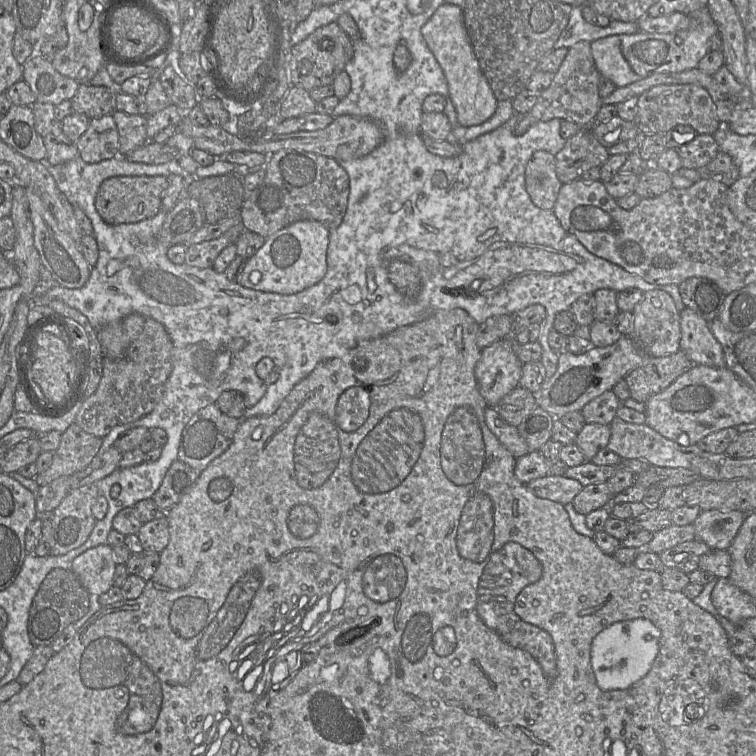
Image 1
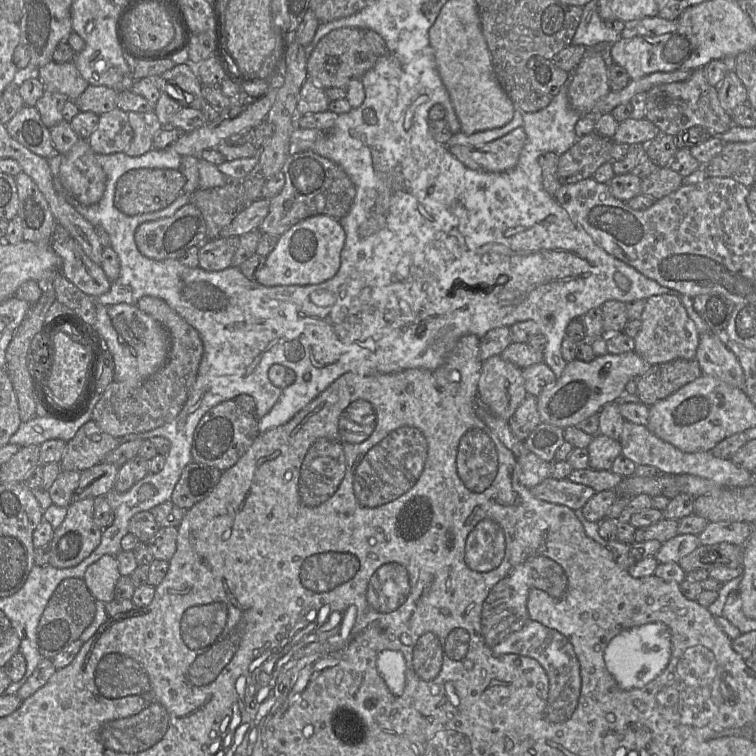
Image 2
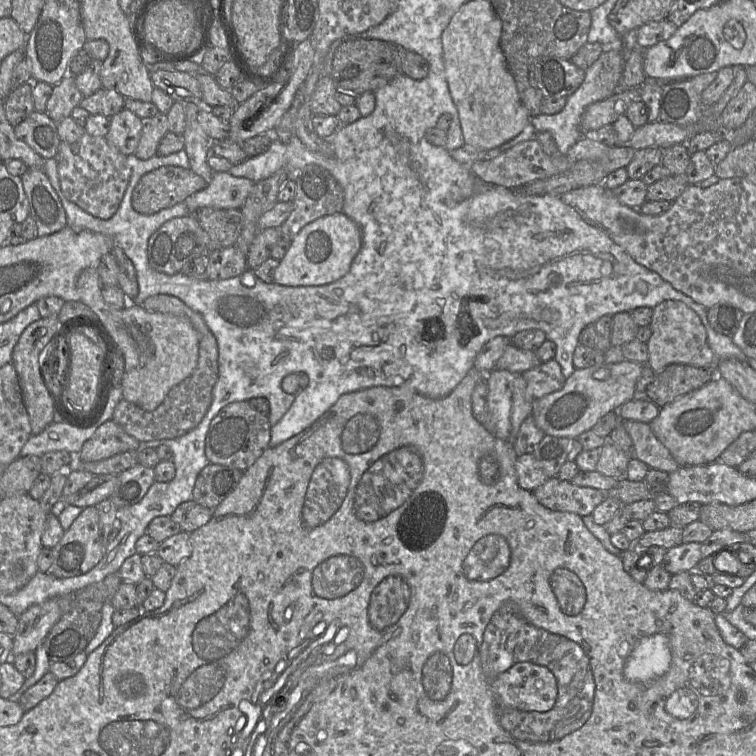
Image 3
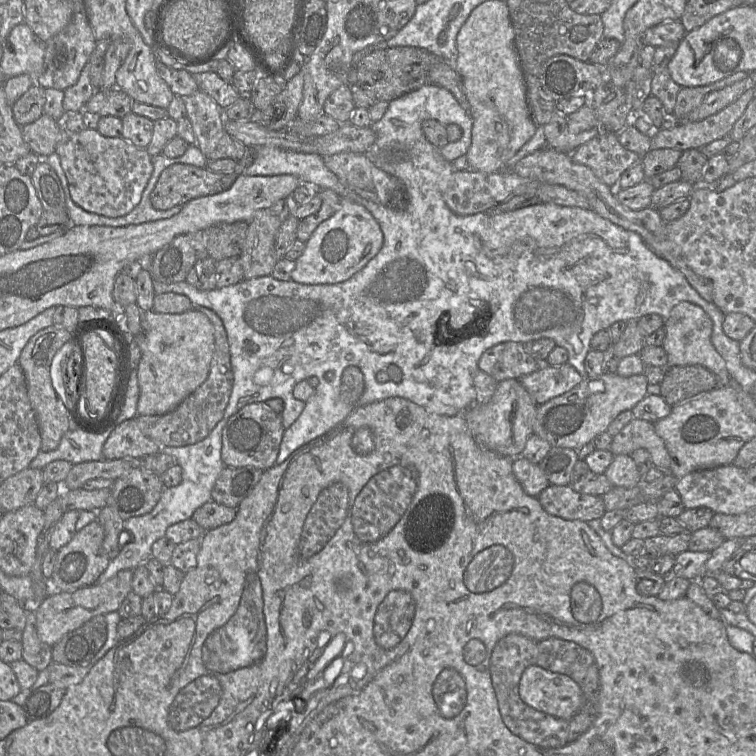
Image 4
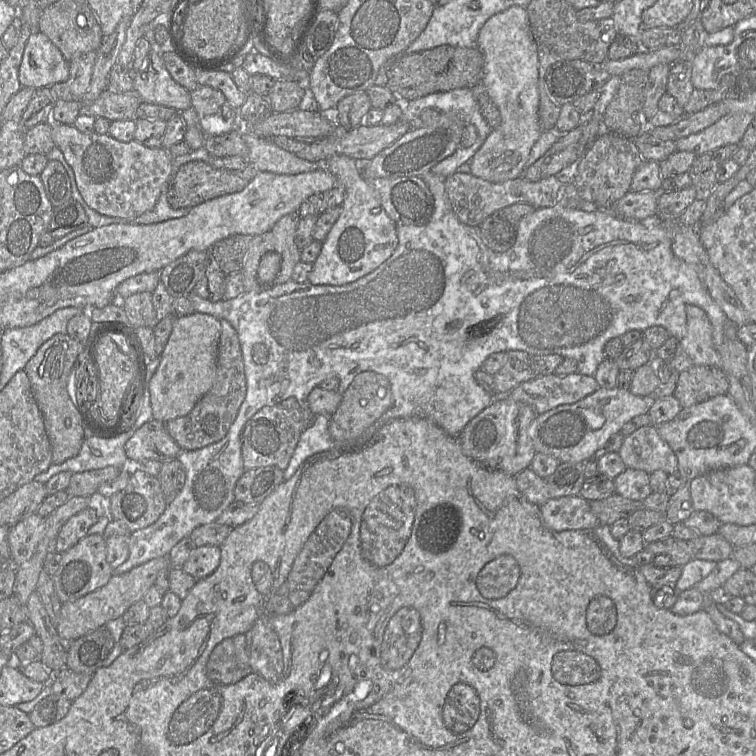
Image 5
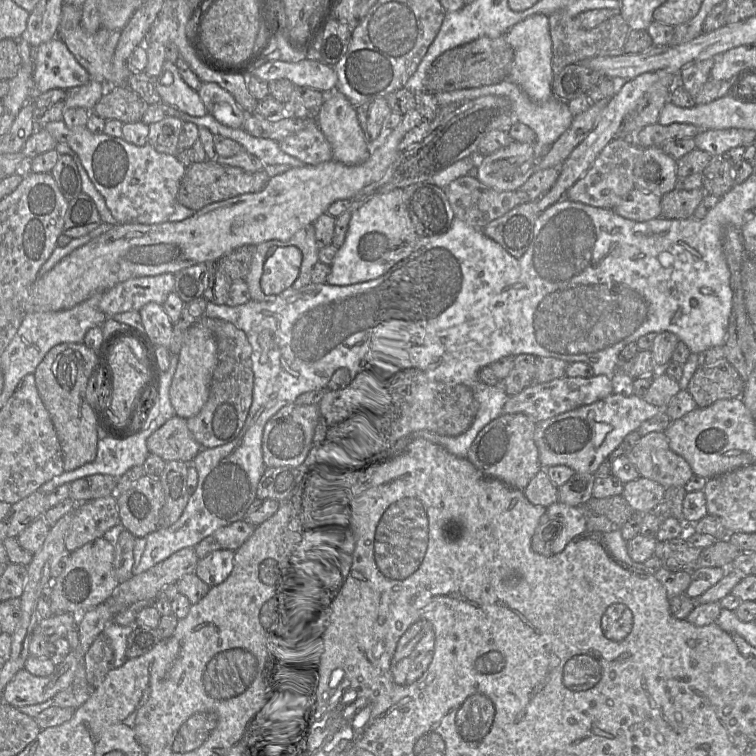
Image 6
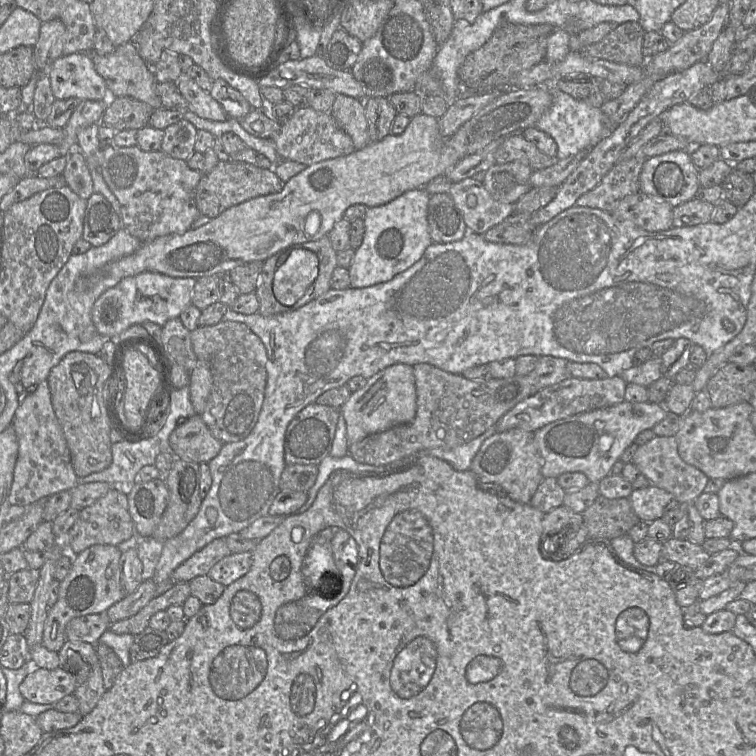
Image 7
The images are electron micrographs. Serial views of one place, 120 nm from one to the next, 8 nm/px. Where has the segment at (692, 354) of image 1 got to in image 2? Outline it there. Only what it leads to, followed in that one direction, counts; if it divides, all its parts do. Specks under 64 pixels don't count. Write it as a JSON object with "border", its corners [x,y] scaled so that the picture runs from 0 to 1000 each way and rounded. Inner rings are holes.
{"border":[[[942,438],[925,442],[922,476],[930,495],[984,517],[985,497],[975,471],[956,454],[955,443]]]}

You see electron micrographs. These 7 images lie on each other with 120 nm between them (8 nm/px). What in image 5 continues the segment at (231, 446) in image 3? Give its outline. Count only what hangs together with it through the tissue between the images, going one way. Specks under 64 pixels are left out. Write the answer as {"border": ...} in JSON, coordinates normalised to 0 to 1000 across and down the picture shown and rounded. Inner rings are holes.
{"border":[[[358,536],[345,540],[325,560],[319,579],[319,598],[321,615],[325,622],[344,618],[368,618],[377,622],[388,603],[398,574],[407,563],[398,541],[376,541],[370,537]]]}

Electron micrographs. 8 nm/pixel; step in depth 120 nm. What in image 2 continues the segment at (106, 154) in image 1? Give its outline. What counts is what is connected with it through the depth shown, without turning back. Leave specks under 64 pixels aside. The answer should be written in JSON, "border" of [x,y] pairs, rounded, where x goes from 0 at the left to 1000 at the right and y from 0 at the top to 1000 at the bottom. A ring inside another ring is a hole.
{"border":[[[151,143],[146,148],[131,152],[128,169],[115,188],[127,204],[152,204],[165,201],[176,179],[169,149]]]}

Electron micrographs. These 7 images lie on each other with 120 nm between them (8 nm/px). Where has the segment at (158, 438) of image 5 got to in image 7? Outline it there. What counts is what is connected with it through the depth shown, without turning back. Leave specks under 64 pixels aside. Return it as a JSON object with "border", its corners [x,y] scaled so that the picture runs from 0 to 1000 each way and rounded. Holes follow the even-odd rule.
{"border":[[[265,548],[235,562],[225,574],[224,587],[233,607],[262,614],[275,612],[296,589],[280,575]]]}

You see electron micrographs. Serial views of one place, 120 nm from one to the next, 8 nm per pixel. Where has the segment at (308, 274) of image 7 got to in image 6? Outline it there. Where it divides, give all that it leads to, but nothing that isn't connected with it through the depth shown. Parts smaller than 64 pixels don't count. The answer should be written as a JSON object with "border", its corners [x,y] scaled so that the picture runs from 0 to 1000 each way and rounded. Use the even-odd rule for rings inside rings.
{"border":[[[389,325],[368,327],[357,335],[349,348],[344,372],[345,380],[352,385],[353,390],[368,392],[377,384],[396,382],[388,381],[388,374],[396,364],[399,341],[399,333]]]}

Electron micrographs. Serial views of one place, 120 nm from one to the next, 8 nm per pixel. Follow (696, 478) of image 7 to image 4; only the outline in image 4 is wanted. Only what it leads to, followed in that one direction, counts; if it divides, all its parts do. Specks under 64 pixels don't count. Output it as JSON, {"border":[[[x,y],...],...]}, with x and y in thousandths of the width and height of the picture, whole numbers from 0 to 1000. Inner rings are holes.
{"border":[[[839,553],[811,577],[807,597],[812,602],[835,602],[845,593],[857,597],[865,616],[885,624],[888,606],[878,583],[868,574],[865,561]]]}

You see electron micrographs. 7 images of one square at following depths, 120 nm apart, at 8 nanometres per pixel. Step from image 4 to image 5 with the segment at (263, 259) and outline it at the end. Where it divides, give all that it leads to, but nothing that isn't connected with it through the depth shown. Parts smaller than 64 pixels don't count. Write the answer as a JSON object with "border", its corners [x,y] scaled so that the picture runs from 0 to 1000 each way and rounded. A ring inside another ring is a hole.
{"border":[[[393,280],[380,283],[356,306],[335,312],[319,357],[325,385],[341,386],[386,370],[389,353],[397,347],[397,331],[389,320],[397,290]],[[361,335],[372,341],[370,358],[361,376],[351,376],[341,365],[343,351],[352,336]]]}

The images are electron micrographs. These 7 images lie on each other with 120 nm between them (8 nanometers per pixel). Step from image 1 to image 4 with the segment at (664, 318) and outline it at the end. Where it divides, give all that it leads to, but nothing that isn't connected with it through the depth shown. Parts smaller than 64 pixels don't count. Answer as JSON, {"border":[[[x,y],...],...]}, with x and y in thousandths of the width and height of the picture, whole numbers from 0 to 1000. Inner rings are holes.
{"border":[[[899,399],[878,423],[880,446],[876,460],[882,468],[882,485],[926,483],[946,495],[951,511],[966,512],[972,519],[974,504],[962,489],[959,476],[947,464],[940,452],[943,429],[935,414],[925,405]]]}

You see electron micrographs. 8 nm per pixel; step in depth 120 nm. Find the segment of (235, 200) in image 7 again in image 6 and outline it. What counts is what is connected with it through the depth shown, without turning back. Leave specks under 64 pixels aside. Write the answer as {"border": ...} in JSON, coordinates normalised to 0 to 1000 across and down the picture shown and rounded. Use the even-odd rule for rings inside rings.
{"border":[[[283,210],[257,214],[247,221],[238,239],[234,267],[249,276],[262,279],[284,267],[320,257],[343,254],[356,238],[357,233],[349,225],[324,226],[319,222],[291,217]]]}

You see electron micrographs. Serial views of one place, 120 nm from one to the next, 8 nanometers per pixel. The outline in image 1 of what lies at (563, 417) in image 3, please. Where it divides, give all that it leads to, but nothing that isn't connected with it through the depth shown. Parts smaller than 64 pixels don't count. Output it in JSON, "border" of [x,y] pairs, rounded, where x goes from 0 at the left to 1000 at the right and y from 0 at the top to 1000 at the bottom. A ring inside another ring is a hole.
{"border":[[[823,443],[812,455],[800,459],[779,459],[771,468],[758,468],[753,464],[738,466],[737,489],[731,497],[722,501],[710,520],[705,520],[710,536],[718,542],[739,554],[743,549],[767,544],[779,530],[792,524],[803,516],[810,516],[811,511],[824,501],[828,495],[849,484],[858,472],[849,466],[833,444]]]}

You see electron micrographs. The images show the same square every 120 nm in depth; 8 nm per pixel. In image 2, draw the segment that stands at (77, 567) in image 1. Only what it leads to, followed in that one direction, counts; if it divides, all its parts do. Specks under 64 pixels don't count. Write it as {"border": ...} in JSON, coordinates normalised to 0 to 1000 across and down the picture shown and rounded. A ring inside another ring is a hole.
{"border":[[[140,733],[116,749],[110,766],[128,794],[143,798],[152,791],[152,774],[159,762],[153,737]]]}

